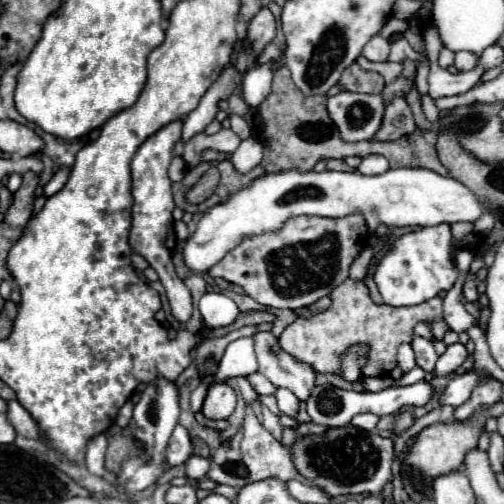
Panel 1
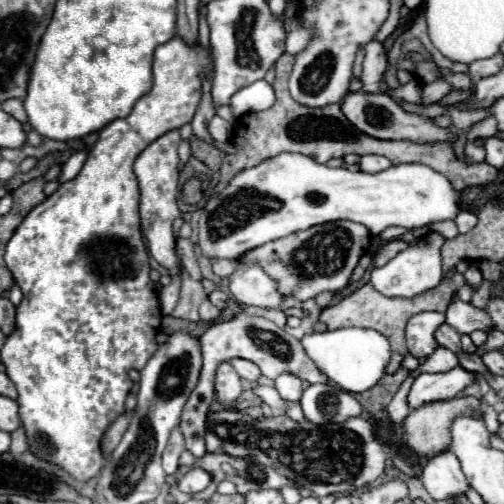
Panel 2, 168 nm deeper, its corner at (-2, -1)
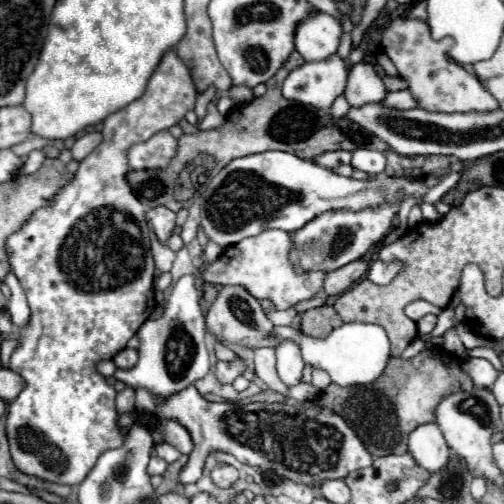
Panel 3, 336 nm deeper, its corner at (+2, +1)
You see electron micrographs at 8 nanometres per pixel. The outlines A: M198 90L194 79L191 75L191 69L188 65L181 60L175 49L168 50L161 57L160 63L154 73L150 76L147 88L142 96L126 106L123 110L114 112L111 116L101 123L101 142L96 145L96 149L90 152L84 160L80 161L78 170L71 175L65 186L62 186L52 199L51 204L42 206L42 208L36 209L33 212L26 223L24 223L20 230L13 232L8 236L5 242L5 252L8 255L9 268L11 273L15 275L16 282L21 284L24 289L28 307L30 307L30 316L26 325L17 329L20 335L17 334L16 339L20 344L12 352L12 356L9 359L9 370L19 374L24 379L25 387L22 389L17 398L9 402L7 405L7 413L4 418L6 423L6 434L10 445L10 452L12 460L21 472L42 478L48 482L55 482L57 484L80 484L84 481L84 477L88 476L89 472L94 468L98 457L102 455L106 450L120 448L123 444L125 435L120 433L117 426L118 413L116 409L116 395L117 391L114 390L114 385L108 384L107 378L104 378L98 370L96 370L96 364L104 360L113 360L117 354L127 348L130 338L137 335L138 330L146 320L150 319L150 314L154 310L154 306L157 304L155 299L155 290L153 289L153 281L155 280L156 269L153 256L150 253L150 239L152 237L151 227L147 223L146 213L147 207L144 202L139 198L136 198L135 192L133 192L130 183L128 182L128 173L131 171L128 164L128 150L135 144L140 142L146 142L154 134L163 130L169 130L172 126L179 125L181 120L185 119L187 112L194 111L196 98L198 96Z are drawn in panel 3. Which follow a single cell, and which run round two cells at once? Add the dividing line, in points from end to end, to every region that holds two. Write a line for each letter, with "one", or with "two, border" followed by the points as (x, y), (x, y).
A: one

